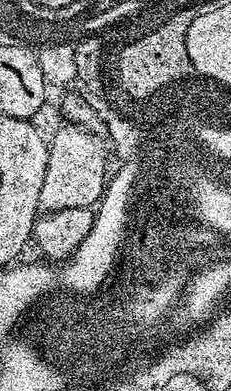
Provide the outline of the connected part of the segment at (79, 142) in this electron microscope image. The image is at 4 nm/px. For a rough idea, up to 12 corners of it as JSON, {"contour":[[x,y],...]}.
{"contour":[[80,124],[48,142],[40,210],[95,207],[110,177]]}

